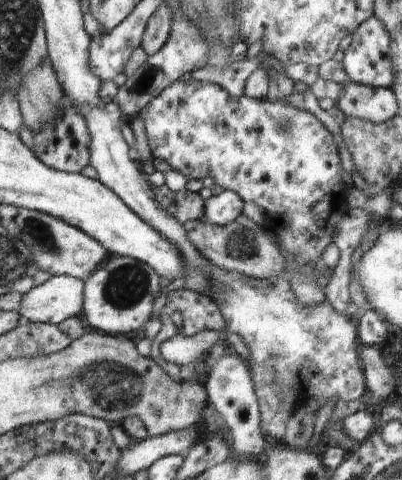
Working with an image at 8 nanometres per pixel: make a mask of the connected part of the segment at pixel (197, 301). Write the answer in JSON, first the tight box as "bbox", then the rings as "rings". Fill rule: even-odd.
{"bbox":[150,290,226,381],"rings":[[[174,290],[170,293],[169,300],[165,303],[165,306],[160,310],[161,315],[161,328],[160,331],[156,334],[156,337],[151,341],[151,350],[150,357],[156,361],[160,366],[160,369],[163,369],[170,377],[173,377],[176,381],[182,380],[182,376],[178,365],[173,364],[172,362],[166,361],[162,354],[160,353],[160,345],[164,341],[172,339],[174,336],[182,334],[184,337],[193,336],[195,333],[202,331],[210,332],[222,332],[226,330],[224,320],[222,319],[219,307],[210,300],[208,296],[204,294],[199,294],[198,292],[191,292],[190,290]],[[178,311],[182,316],[182,323],[179,325],[172,322],[170,315]]]}

